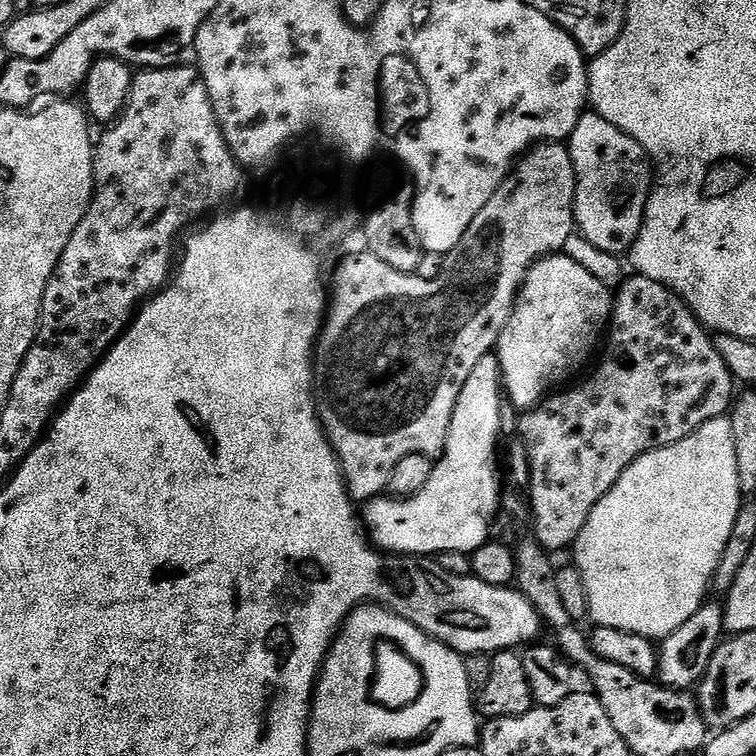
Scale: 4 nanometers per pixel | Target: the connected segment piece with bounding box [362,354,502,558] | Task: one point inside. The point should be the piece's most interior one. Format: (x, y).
(453, 513)

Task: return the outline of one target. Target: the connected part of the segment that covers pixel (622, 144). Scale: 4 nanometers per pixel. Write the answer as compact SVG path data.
M595 114L581 116L566 144L576 175L576 228L600 252L620 256L638 238L654 176L644 148L618 126Z

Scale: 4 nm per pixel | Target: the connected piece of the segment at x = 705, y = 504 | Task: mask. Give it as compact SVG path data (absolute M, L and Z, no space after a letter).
M727 415L714 418L710 422L703 424L694 434L682 438L682 442L674 442L665 448L656 448L653 452L647 452L644 456L639 456L634 463L618 478L615 486L605 494L602 502L594 506L586 526L578 534L574 545L576 560L574 566L582 574L582 582L586 586L586 598L588 599L588 614L591 623L595 627L610 626L614 630L626 630L630 634L646 636L653 642L663 641L665 636L676 632L686 618L690 618L694 613L699 612L700 605L705 603L704 596L713 587L712 575L718 570L718 562L726 550L726 542L730 542L730 530L734 530L734 522L738 518L740 508L736 499L741 499L742 493L738 486L738 458L734 454L734 434L730 430L730 422Z

